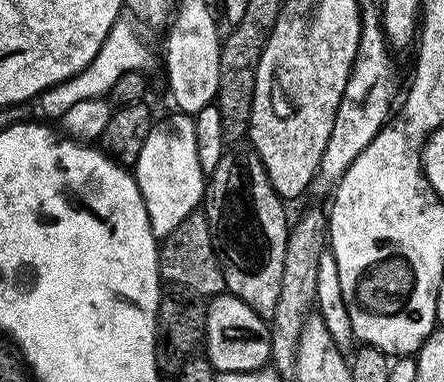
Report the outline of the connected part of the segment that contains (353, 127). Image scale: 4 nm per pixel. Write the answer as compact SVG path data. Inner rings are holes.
M380 27L364 29L353 73L344 83L345 92L335 118L335 130L331 130L331 142L327 142L327 154L323 154L319 188L321 184L325 192L332 193L336 189L351 166L355 166L359 154L363 154L363 150L367 150L367 146L371 146L371 142L375 142L375 138L387 126L389 111L393 108L393 64L389 61L388 50L386 37Z

